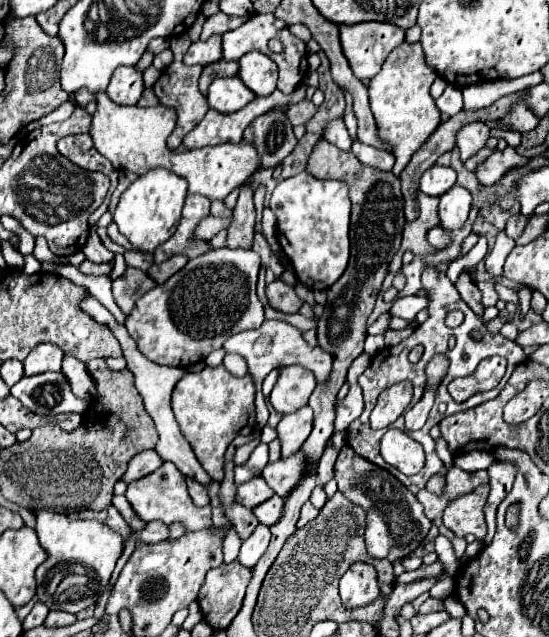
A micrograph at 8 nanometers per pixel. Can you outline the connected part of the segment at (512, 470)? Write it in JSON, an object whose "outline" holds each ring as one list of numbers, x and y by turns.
{"outline":[[496,459,496,461,488,467,488,475,490,475,490,497,488,497,486,507,484,507,486,523,488,523,486,543,490,543,492,537,494,537,496,509,498,509,498,505,502,503,502,499,508,495,508,491,512,489,512,479,516,477,516,465]]}

